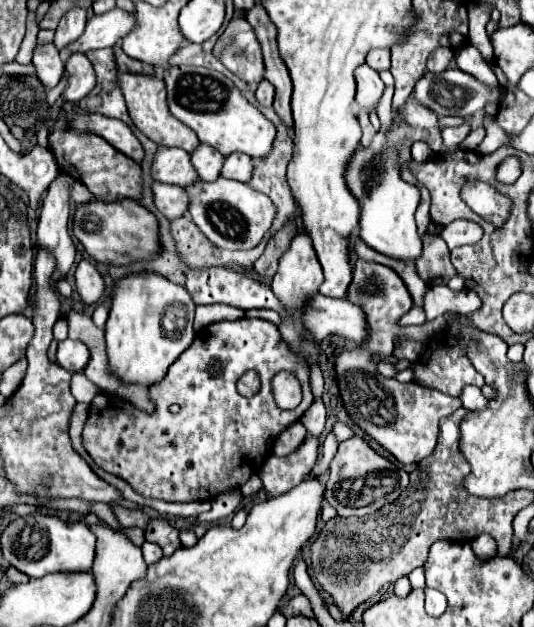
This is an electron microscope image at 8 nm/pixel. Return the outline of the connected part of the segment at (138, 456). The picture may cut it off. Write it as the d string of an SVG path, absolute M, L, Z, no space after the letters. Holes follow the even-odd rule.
M262 318L214 322L196 334L192 346L184 350L180 358L170 366L166 378L150 388L150 398L156 404L154 414L138 410L130 402L122 402L118 396L98 394L92 400L88 422L82 432L84 448L102 470L120 476L146 498L158 498L166 502L214 500L220 492L242 486L252 474L256 474L264 460L270 456L276 436L310 408L314 396L310 392L308 376L310 370L286 348L286 344L280 340L278 328L272 322ZM248 370L256 370L262 382L260 392L252 398L244 398L236 392L238 378ZM282 370L296 372L302 386L302 404L294 410L278 408L272 396L272 378Z

